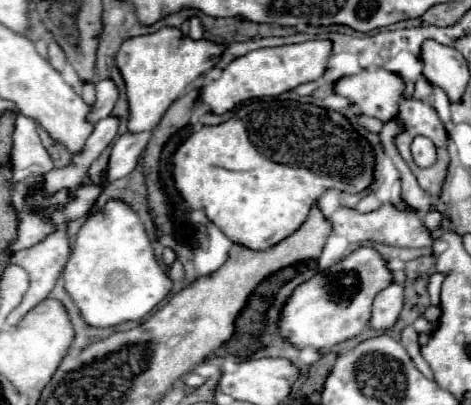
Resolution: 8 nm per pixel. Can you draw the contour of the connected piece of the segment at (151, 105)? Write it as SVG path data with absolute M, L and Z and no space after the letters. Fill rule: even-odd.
M163 28L155 34L137 36L123 42L115 62L123 76L127 102L129 102L129 122L127 132L139 134L145 130L153 130L159 124L159 118L165 110L185 94L185 90L199 80L203 72L213 68L219 62L223 52L221 44L209 40L191 40L179 38L177 28Z

